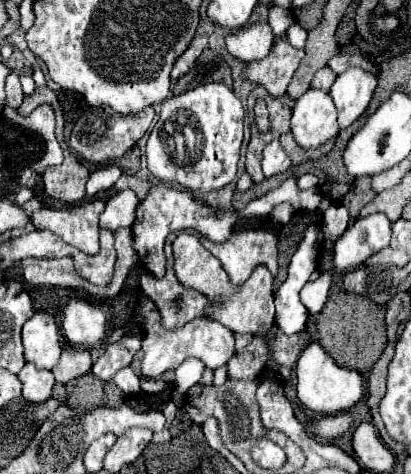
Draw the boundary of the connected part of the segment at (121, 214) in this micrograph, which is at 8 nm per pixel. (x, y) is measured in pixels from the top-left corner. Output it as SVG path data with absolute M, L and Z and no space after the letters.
M124 190L114 194L106 202L106 210L100 216L100 228L106 228L110 232L116 232L120 228L130 228L136 218L136 206L138 198L132 190Z

